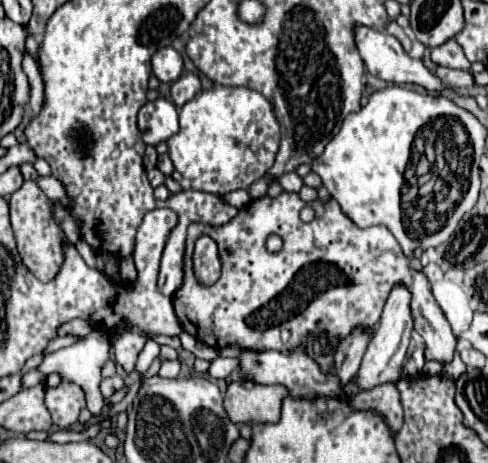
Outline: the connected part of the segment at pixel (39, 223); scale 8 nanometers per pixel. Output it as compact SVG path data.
M25 181L16 193L12 193L10 221L12 221L12 229L14 229L16 243L18 243L18 253L20 253L22 261L24 261L24 265L40 281L50 281L60 271L60 265L62 265L62 239L64 239L64 233L58 227L58 223L52 219L50 199L47 198L35 181Z

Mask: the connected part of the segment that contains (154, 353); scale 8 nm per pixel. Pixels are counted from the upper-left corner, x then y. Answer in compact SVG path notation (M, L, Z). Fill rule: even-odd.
M146 341L146 345L142 347L142 351L138 353L136 371L144 373L144 371L150 367L150 363L158 357L158 353L160 353L160 345L158 345L158 343L154 343L154 341ZM150 343L152 343L152 345L150 345Z

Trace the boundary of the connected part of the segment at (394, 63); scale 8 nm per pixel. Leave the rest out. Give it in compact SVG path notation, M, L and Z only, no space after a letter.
M354 25L354 41L358 45L358 53L366 65L366 71L378 79L390 81L390 83L418 83L422 87L426 87L428 91L440 91L444 85L438 77L434 77L420 59L412 59L404 47L400 45L400 41L392 35L388 35L386 31L376 31L364 25Z

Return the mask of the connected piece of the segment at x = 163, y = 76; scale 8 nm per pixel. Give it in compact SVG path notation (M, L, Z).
M162 47L152 55L152 73L162 83L174 83L184 71L182 55L174 47Z

